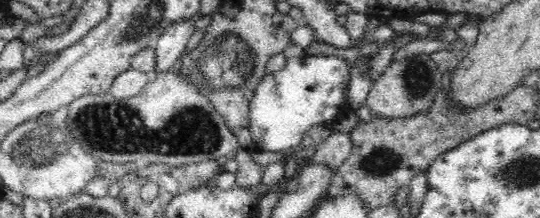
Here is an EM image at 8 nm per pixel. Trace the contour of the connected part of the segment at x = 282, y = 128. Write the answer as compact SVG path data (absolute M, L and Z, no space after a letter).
M302 55L287 59L282 70L265 75L250 103L253 149L289 154L313 125L330 125L347 103L342 88L350 81L351 64L334 55Z

